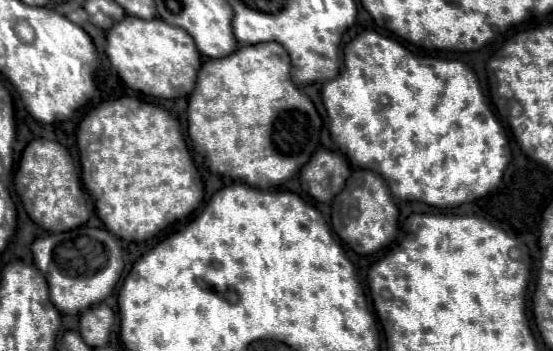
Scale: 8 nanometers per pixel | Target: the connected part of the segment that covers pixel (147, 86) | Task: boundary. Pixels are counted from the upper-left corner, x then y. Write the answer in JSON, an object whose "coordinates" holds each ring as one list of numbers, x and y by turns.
{"coordinates":[[125,16,119,24,113,24,111,30,107,30,105,52,115,72,131,90,163,100,187,96,195,86,195,76,201,66,199,52,191,36,183,28,175,28,159,18,143,20]]}

